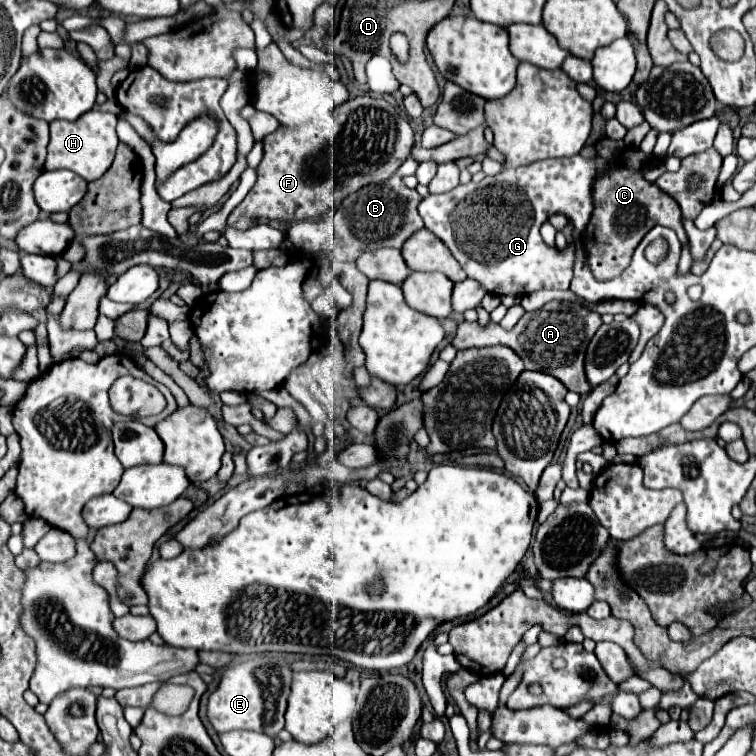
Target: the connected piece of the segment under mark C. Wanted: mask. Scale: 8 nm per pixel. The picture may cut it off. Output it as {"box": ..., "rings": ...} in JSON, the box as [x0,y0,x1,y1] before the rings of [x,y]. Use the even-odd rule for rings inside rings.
{"box":[580,166,688,282],"rings":[[[618,166],[608,170],[608,174],[600,174],[596,186],[592,186],[592,202],[592,218],[586,230],[582,232],[580,242],[588,254],[588,266],[592,268],[594,278],[600,282],[616,278],[628,266],[634,248],[656,224],[672,228],[682,244],[688,240],[680,224],[682,212],[676,200],[662,192],[656,184],[646,182],[642,172],[624,170],[624,166]]]}

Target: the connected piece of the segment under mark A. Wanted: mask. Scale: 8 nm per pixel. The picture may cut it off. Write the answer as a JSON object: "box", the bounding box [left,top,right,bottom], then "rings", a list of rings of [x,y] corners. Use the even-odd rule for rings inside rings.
{"box":[452,300,602,396],"rings":[[[552,300],[546,302],[540,310],[526,312],[512,330],[504,330],[494,322],[490,322],[488,328],[480,328],[478,322],[462,322],[452,340],[452,346],[456,350],[464,350],[472,346],[496,346],[496,344],[508,346],[522,358],[526,370],[538,370],[550,374],[558,378],[568,390],[586,396],[592,388],[584,374],[584,354],[588,342],[592,340],[592,336],[600,326],[602,326],[600,314],[580,304]]]}

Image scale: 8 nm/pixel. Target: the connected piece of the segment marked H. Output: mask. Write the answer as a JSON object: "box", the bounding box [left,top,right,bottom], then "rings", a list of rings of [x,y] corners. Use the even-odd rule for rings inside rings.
{"box":[46,108,118,182],"rings":[[[92,108],[90,112],[82,114],[76,122],[68,120],[56,120],[50,124],[50,144],[48,144],[48,158],[46,158],[46,170],[72,170],[84,180],[92,182],[104,176],[104,172],[112,166],[114,152],[118,146],[116,136],[116,116],[110,112],[100,112]]]}

